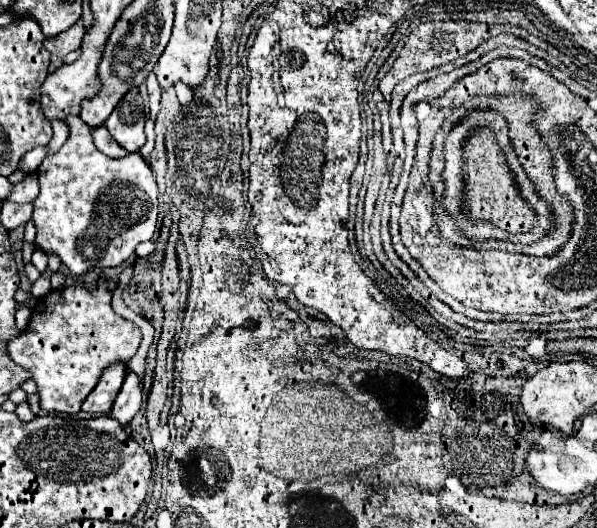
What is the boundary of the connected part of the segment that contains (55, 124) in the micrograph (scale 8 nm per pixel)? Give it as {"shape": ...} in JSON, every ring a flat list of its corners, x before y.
{"shape":[[52,120,52,128,54,128,54,136,48,142,48,146,54,148,54,154,56,154,56,150,60,150,60,146,68,140,68,126,60,120]]}

